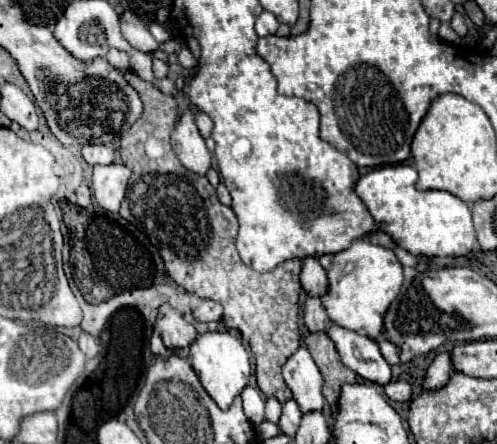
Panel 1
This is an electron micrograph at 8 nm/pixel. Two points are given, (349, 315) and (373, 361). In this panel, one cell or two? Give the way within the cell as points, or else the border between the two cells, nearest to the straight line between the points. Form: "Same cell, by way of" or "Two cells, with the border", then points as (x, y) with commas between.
Two cells, with the border (329, 323), (347, 328), (349, 331), (355, 331), (359, 335), (367, 336), (370, 340), (378, 342)

